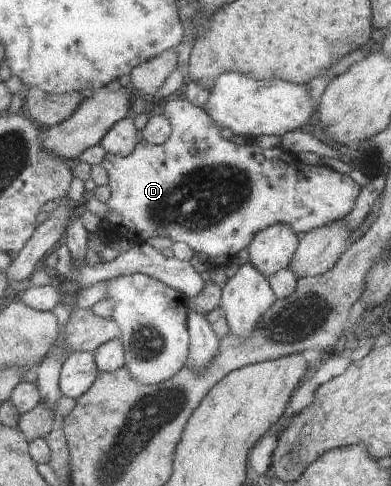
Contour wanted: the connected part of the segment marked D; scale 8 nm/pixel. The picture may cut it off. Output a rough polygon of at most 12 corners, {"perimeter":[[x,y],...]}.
{"perimeter":[[170,99],[165,144],[107,153],[109,232],[212,267],[256,234],[353,212],[362,187],[223,138]]}

